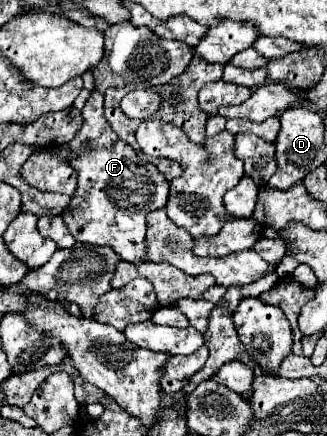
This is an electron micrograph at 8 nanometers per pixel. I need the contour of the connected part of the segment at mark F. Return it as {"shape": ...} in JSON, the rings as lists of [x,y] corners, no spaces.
{"shape":[[[93,91],[91,97],[87,99],[83,111],[83,125],[75,133],[75,137],[69,141],[69,147],[87,147],[83,155],[69,159],[71,167],[77,169],[79,173],[79,187],[75,197],[71,199],[69,207],[63,211],[65,225],[71,229],[71,235],[81,241],[81,243],[91,243],[91,245],[107,245],[113,247],[113,251],[129,263],[141,263],[145,257],[145,215],[161,209],[167,203],[169,195],[169,183],[167,179],[157,171],[157,167],[149,161],[143,161],[137,151],[123,143],[107,123],[103,115],[103,93]]]}

